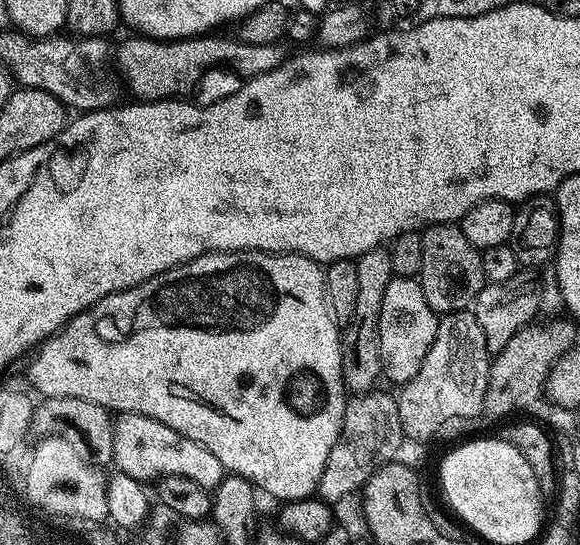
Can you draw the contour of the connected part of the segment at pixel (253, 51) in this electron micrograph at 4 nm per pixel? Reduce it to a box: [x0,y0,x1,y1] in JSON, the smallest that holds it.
[117,33,285,101]

